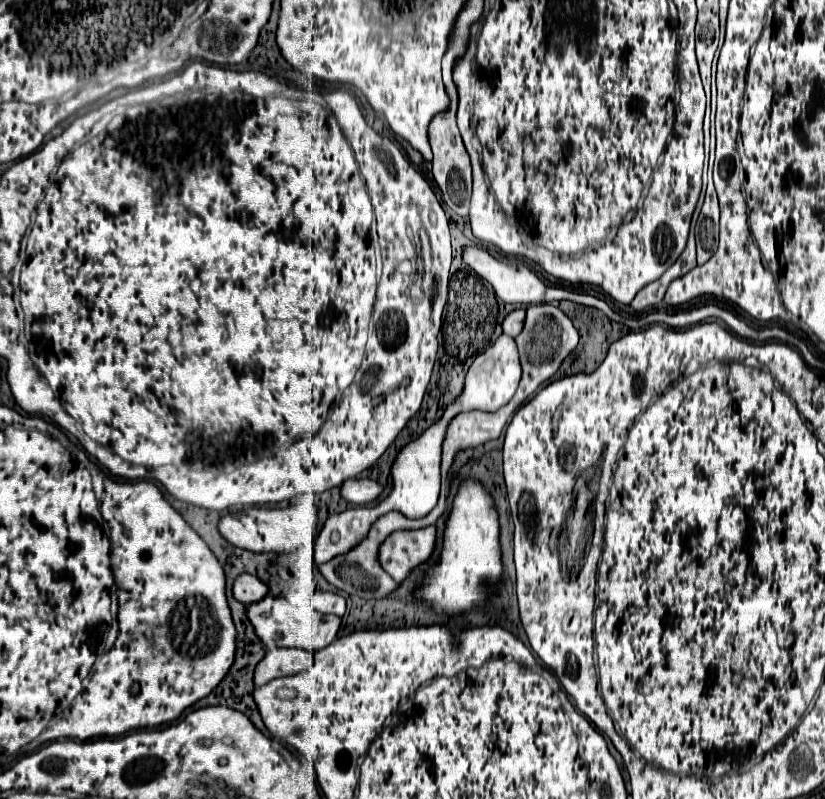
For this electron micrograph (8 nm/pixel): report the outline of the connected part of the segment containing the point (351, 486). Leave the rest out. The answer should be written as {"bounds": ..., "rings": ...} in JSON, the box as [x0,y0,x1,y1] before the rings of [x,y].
{"bounds":[341,480,381,504],"rings":[[[345,480],[341,484],[341,498],[349,504],[367,504],[381,494],[381,486],[375,480]]]}

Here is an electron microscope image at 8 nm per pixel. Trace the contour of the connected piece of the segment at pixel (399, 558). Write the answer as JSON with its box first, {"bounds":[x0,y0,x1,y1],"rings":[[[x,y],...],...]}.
{"bounds":[377,526,435,582],"rings":[[[435,526],[419,530],[399,530],[387,536],[377,552],[379,566],[397,582],[403,582],[407,574],[425,562],[435,544]]]}

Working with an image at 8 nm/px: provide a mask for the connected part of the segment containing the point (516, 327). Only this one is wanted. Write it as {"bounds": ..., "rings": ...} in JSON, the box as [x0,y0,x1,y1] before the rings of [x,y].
{"bounds":[503,308,525,336],"rings":[[[523,308],[509,312],[505,316],[505,320],[503,320],[503,332],[507,336],[517,336],[521,332],[521,328],[523,328],[523,320],[525,320],[525,310]]]}

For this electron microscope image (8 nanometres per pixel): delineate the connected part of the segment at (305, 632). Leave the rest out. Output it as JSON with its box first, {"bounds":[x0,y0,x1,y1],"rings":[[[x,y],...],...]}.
{"bounds":[245,596,341,652],"rings":[[[265,596],[259,602],[247,604],[245,616],[255,628],[255,634],[259,636],[259,640],[267,648],[303,648],[309,652],[317,652],[335,640],[337,630],[341,626],[339,616],[325,616],[315,612],[313,608],[293,608],[281,596],[279,598]]]}

